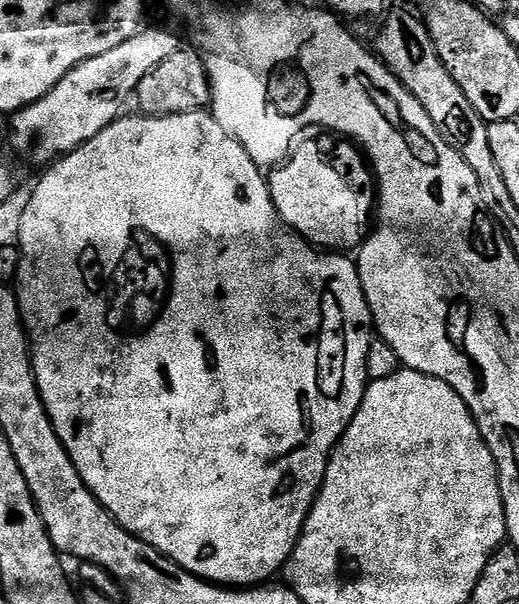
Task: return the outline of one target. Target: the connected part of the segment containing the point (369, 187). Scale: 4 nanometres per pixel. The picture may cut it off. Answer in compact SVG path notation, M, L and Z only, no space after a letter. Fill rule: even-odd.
M331 133L316 135L319 135L316 139L307 139L303 144L300 142L291 154L270 172L273 205L283 222L316 248L326 249L331 253L351 253L363 246L373 223L373 212L377 207L375 177L368 160L354 142Z

